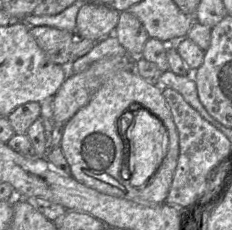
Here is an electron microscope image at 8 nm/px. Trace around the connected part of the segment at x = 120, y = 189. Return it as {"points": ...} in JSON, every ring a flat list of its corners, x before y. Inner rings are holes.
{"points":[[123,69,111,75,94,93,90,101,64,124,59,146,70,166,71,176,78,182,101,193,124,198,141,205,166,203,179,157,179,135,171,111,159,84,151,84,133,69],[135,107,143,107,158,117,167,130,167,145,159,169,142,187,133,187,122,178,122,159,125,152,125,128,120,118]]}

